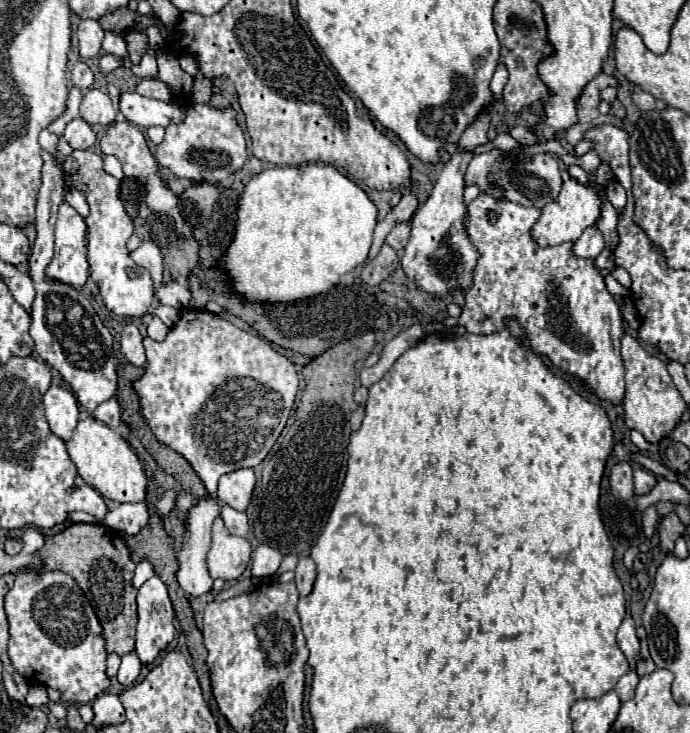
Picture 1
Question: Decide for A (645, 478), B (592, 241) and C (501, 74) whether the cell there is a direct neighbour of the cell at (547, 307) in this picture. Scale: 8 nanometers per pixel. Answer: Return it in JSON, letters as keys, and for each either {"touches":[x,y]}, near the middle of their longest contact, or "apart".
{"A":"apart","B":{"touches":[579,257]},"C":"apart"}

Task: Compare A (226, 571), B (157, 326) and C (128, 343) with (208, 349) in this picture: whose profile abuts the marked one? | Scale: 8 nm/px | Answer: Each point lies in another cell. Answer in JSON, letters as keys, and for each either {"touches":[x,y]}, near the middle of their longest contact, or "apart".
{"A":{"touches":[209,548]},"B":{"touches":[163,339]},"C":{"touches":[147,356]}}

